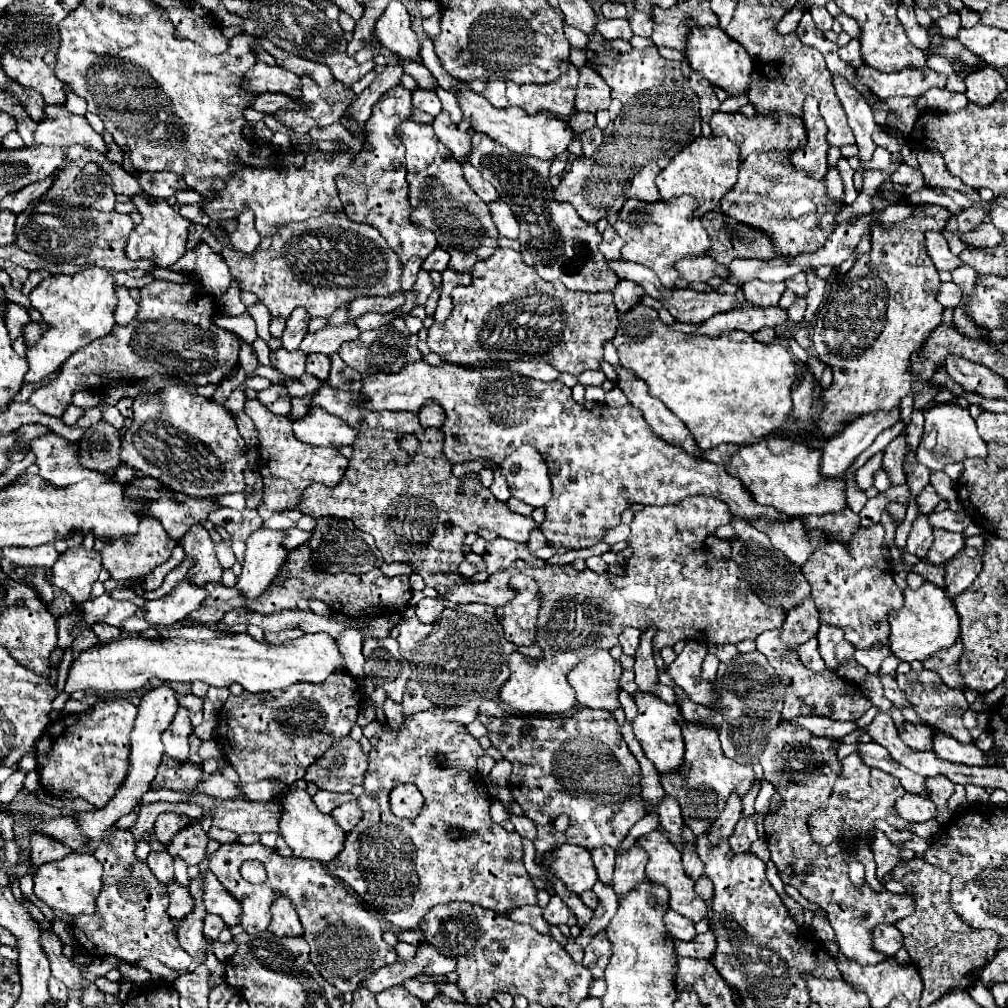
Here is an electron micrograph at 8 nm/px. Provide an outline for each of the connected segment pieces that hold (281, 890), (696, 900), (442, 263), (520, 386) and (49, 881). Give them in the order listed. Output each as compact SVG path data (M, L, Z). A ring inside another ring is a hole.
M228 843L220 845L220 849L210 857L210 871L218 877L218 881L242 903L242 927L246 933L256 935L266 931L270 925L270 905L274 903L276 895L288 897L300 917L304 927L304 939L310 945L310 961L322 973L322 977L332 983L340 993L356 991L358 983L368 977L368 973L402 961L396 949L382 939L382 925L378 917L360 903L350 891L346 891L342 881L336 881L324 865L318 861L300 861L298 857L280 857L276 849L264 847L262 843L242 845L242 843ZM246 859L256 859L264 863L268 879L260 885L252 885L242 879L240 865Z
M652 831L644 835L644 841L638 841L638 845L650 855L650 865L646 865L646 877L652 881L660 881L666 889L670 889L670 907L678 911L680 915L690 917L692 921L702 921L706 917L706 903L704 899L694 891L694 881L684 873L682 869L682 855L680 851L670 843L666 835L660 831Z
M436 249L434 253L430 253L428 255L428 259L424 261L424 269L426 271L432 271L432 269L436 269L436 271L444 271L446 267L448 267L448 261L450 261L450 255L448 255L448 251L442 251L442 249Z
M416 361L416 363L408 363L398 373L376 373L364 377L360 393L368 399L368 409L372 411L386 409L386 411L418 413L418 409L426 401L440 403L442 409L446 411L444 455L452 465L476 457L486 461L490 459L496 465L500 465L500 461L506 459L508 453L518 449L522 443L530 443L532 447L536 447L536 451L544 457L548 465L548 473L552 479L552 493L554 493L552 501L548 503L546 519L542 521L540 531L544 533L546 543L554 547L558 553L592 547L604 541L606 533L620 525L620 513L636 503L662 507L692 495L708 495L728 503L728 507L736 517L746 517L746 519L768 517L768 521L790 519L784 517L782 513L776 513L776 509L756 505L756 501L748 497L744 485L740 485L736 477L728 475L722 465L714 465L700 457L692 457L684 449L660 439L650 429L650 425L644 421L642 413L636 407L632 405L624 405L620 409L612 409L608 405L584 407L582 403L576 403L572 399L572 391L560 381L544 383L502 367L480 367L472 371L460 365L442 363L434 367L424 361Z
M70 853L60 863L42 865L34 875L34 893L50 909L68 915L92 915L96 911L96 897L102 889L102 865L92 853ZM60 865L60 867L58 867Z

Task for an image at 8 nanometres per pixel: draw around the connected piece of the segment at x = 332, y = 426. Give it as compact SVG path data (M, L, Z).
M312 407L304 419L294 421L294 437L308 445L340 447L356 441L356 429L322 407Z

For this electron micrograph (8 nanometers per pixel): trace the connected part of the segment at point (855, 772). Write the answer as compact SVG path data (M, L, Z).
M856 753L844 757L840 763L842 763L842 775L832 789L828 809L824 809L824 813L816 813L816 817L812 817L810 821L812 837L816 843L822 843L822 845L828 845L836 839L838 841L844 839L840 833L842 831L840 823L850 823L854 835L860 835L860 833L864 835L864 831L874 831L874 819L886 819L886 815L896 815L892 805L898 797L906 793L896 777L880 769L868 767L862 761L862 757Z

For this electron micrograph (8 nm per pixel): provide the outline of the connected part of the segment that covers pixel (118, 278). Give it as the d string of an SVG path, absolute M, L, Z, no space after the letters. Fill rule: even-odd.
M109 271L114 277L114 280L118 286L124 286L128 289L139 288L141 289L145 285L153 282L155 279L150 273L146 273L142 278L133 278L126 272Z

